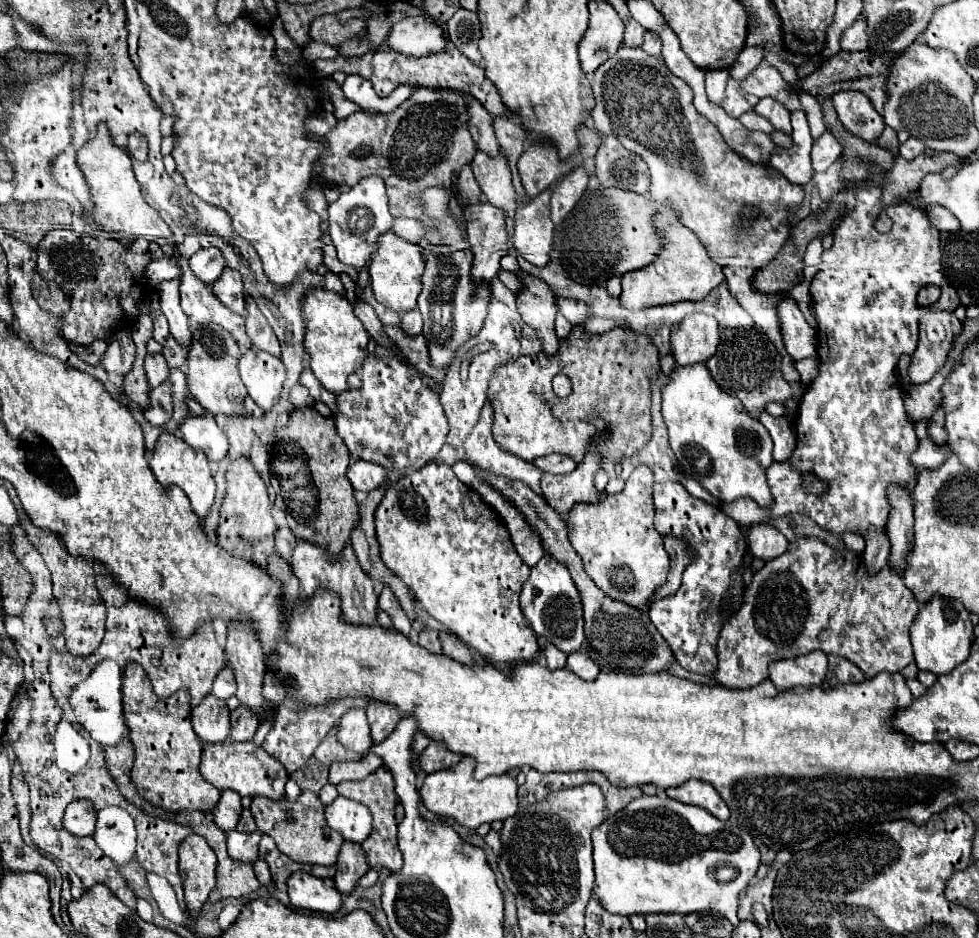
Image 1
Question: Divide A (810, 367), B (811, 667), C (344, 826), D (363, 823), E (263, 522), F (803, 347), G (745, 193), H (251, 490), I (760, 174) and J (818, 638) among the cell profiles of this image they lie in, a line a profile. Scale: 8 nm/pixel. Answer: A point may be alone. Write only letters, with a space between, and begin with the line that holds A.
A
B
C D
E H
F
G I
J

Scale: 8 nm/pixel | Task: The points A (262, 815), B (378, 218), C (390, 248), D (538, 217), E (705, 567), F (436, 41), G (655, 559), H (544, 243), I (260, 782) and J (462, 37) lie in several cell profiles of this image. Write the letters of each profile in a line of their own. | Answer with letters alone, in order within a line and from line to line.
A
B
C
D H
E
F
G
I
J

